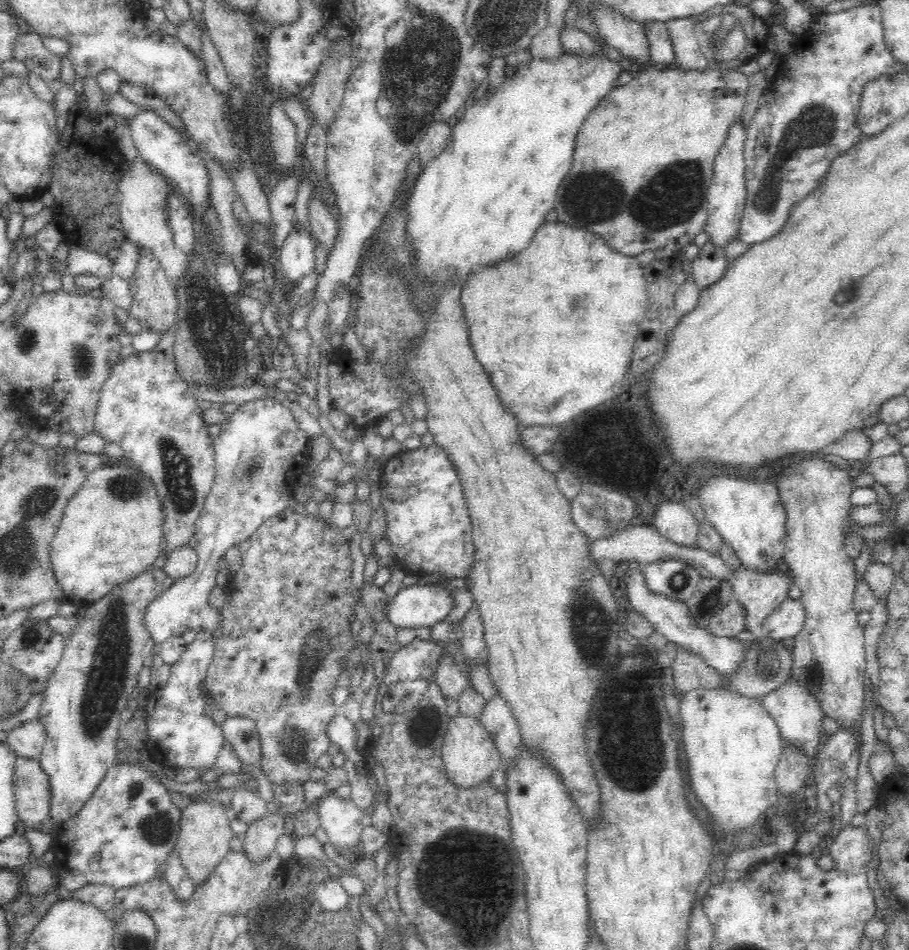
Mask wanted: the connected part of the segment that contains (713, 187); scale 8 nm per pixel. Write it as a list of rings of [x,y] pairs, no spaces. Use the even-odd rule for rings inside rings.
[[[736,120],[733,128],[728,132],[728,138],[724,142],[724,146],[718,152],[714,160],[714,176],[707,190],[707,201],[709,206],[709,214],[707,223],[705,224],[706,235],[708,235],[708,243],[718,247],[718,249],[726,248],[728,242],[739,240],[740,222],[742,214],[744,214],[747,188],[745,185],[745,160],[743,157],[746,129],[739,120]]]

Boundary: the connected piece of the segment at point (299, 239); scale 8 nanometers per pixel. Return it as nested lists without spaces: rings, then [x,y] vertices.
[[[294,224],[278,251],[280,265],[291,282],[300,281],[315,270],[316,246],[319,240],[306,224]]]

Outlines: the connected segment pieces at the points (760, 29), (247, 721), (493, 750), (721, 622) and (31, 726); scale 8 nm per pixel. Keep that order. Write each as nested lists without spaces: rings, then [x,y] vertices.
[[[733,3],[725,4],[723,11],[727,11],[730,16],[738,18],[738,22],[744,28],[744,34],[746,34],[744,51],[725,65],[731,71],[736,71],[738,66],[746,64],[765,50],[764,46],[769,39],[768,27],[764,23],[764,18],[758,17],[758,15],[754,16],[748,6]]]
[[[230,715],[227,716],[221,728],[225,739],[234,744],[236,755],[242,765],[259,766],[261,764],[260,738],[252,718]]]
[[[458,712],[450,716],[448,730],[444,736],[442,757],[445,759],[446,771],[449,778],[457,786],[470,788],[478,786],[482,780],[491,778],[494,771],[502,761],[501,752],[494,743],[492,734],[482,725],[479,718]]]
[[[736,598],[730,599],[721,609],[717,609],[710,619],[708,628],[710,632],[719,637],[735,637],[746,631],[746,607],[740,605]]]
[[[38,718],[18,724],[7,732],[5,744],[15,756],[39,758],[47,738],[46,728]]]

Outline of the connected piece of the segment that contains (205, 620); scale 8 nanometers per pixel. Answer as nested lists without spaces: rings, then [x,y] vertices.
[[[264,398],[252,400],[237,406],[236,410],[228,415],[220,424],[218,438],[214,438],[214,460],[216,461],[216,474],[202,512],[195,524],[194,537],[198,540],[196,550],[198,553],[197,565],[190,574],[177,578],[170,590],[162,592],[146,610],[146,627],[152,633],[156,644],[164,642],[174,635],[182,635],[186,630],[193,628],[215,631],[219,609],[211,607],[208,603],[210,590],[216,586],[216,574],[219,571],[218,560],[233,544],[248,538],[268,518],[278,516],[281,510],[292,505],[291,494],[296,488],[296,478],[308,462],[311,438],[304,430],[298,427],[298,422],[290,409],[277,403],[277,398]]]

